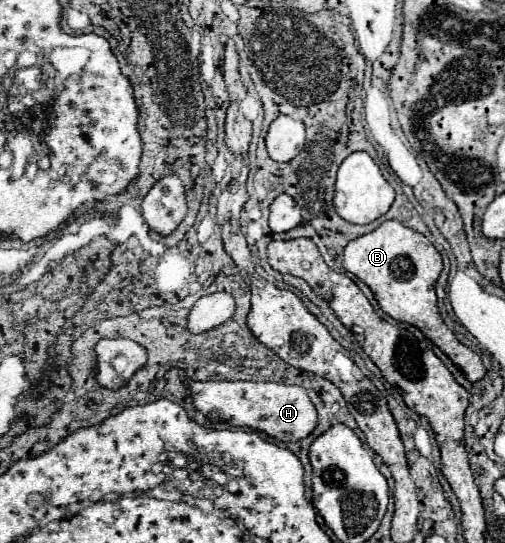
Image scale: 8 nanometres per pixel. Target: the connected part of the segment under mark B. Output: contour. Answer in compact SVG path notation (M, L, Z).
M387 220L373 232L351 240L345 246L343 268L363 280L375 294L381 310L399 322L419 328L435 346L439 346L449 360L465 374L467 380L477 382L485 376L485 366L473 350L463 346L455 334L445 326L437 308L435 282L443 270L443 260L437 248L419 232L403 226L397 220Z

